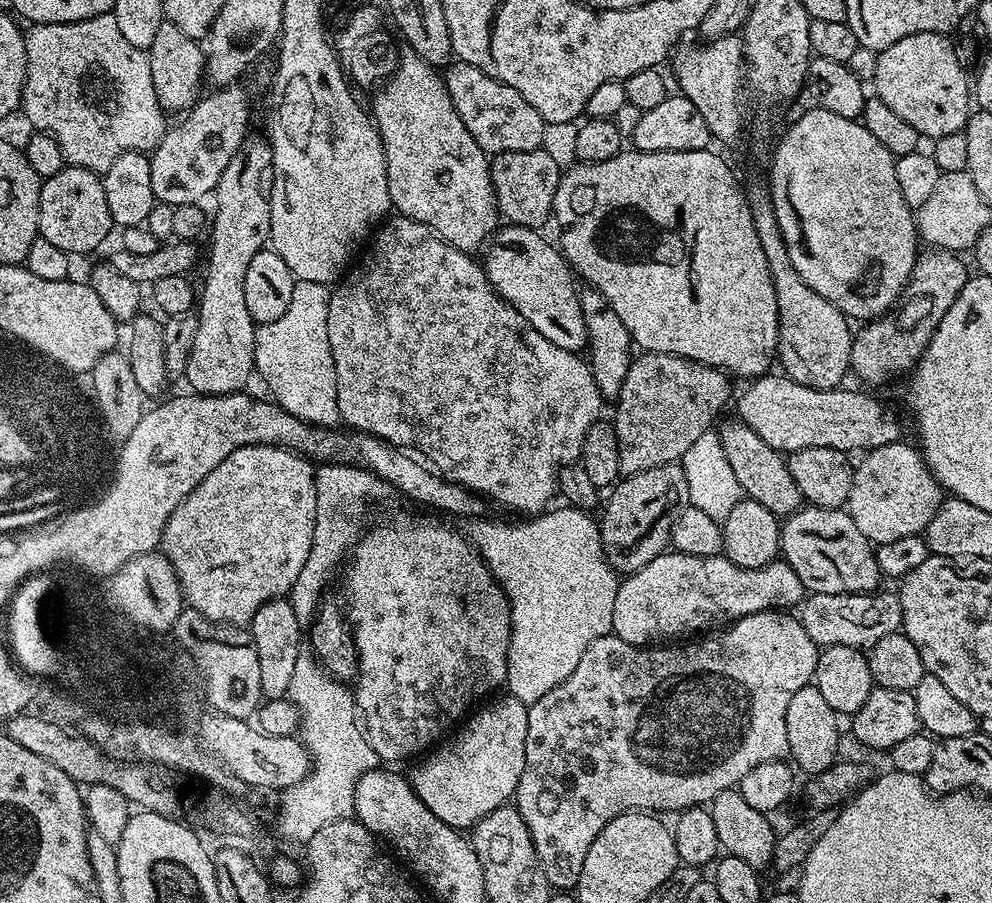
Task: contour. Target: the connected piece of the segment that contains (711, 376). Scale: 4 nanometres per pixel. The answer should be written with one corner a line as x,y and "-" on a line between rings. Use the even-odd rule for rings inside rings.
665,352
639,353
616,397
616,412
612,417
618,438
621,475
633,476
683,459
699,435
711,431
719,419
721,414
716,410
716,404
729,403
731,382
727,371
696,360

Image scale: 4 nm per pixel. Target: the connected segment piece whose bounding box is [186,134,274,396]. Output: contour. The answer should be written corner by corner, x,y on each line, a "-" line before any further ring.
249,135
242,142
235,158
222,170
218,186
214,193
216,213
210,216
212,246
208,250
208,266
204,272
204,289
198,292
198,311
196,321
198,330
194,334
194,346
188,359
186,381
193,393
202,396
225,396
231,392
243,392
249,386
248,379
253,379
256,370
254,358
254,338
257,323
250,318
246,310
246,269
254,254
265,251
270,240
270,198
272,197
272,146
263,135

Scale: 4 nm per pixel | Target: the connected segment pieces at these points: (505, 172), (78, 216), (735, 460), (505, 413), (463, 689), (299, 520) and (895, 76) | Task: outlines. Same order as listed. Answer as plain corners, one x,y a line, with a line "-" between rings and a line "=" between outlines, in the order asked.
541,146
534,150
521,152
498,152
491,157
488,165
488,177
494,190
496,206
501,217
508,224
517,224
523,228
543,229
552,216
552,202
562,175
562,167
=
66,166
40,185
40,235
69,254
92,252
114,232
110,206
106,206
104,181
85,168
=
732,418
722,426
720,424
718,431
722,450
726,450
726,459
730,462
734,475
738,477
741,493
747,499
758,502
758,506
766,506
766,510
770,510
770,514
778,518
787,518
802,507
802,497
794,478
790,478
785,453
762,442
762,438
738,418
=
399,214
385,219
375,229
362,255
331,289
326,334
330,334
330,354
334,354
340,418
349,429
376,436
379,440
394,444
401,450
411,450
421,457
429,456
424,458
431,461
447,479
487,498
491,503
493,500
512,512
524,512
520,514
539,514
553,503
552,499
557,499
562,466
575,465
579,461
586,430
590,430
590,426
601,419
603,412
600,411
606,404
606,398
594,382
591,367
577,353
562,350
562,346
554,346
550,338
542,338
542,334
538,334
538,330
534,330
534,326
530,326
530,322
526,322
526,318
522,318
514,306
510,306
494,291
483,267
472,259
469,253
450,246
422,222
414,222
=
396,516
367,532
368,529
351,545
343,569
342,604
356,647
354,701
376,756
381,761
408,760
427,753
479,696
507,681
512,610
503,587
496,583
463,531
455,532
428,516
413,520
=
255,444
234,450
226,462
214,466
202,482
181,504
170,514
164,527
162,537
162,551
164,557
171,562
180,583
180,590
184,593
187,607
196,608
207,620
219,621
222,624
248,626
251,625
254,614
263,604
277,598
287,597
291,592
294,582
298,582
298,574
306,557
310,555
310,546
314,542
314,518
316,517
316,468
313,461
290,448
277,448
275,444
=
923,32
894,42
878,53
878,66
870,81
871,87
876,87
875,99
886,102
924,138
963,132
970,115
970,76
964,73
960,56
948,40
938,32

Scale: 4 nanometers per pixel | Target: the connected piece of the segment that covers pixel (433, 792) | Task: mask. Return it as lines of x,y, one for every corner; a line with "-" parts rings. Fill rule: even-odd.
507,694
501,696
501,700
486,705
481,712
473,711
447,739
437,743
419,761
421,764
413,770
412,776
410,775
412,788
418,794
418,798
422,798
426,806
430,806
430,814
438,814
438,818
442,818
442,822
446,822
451,828
471,829
483,816
505,807
516,795
516,787
526,766
528,705

